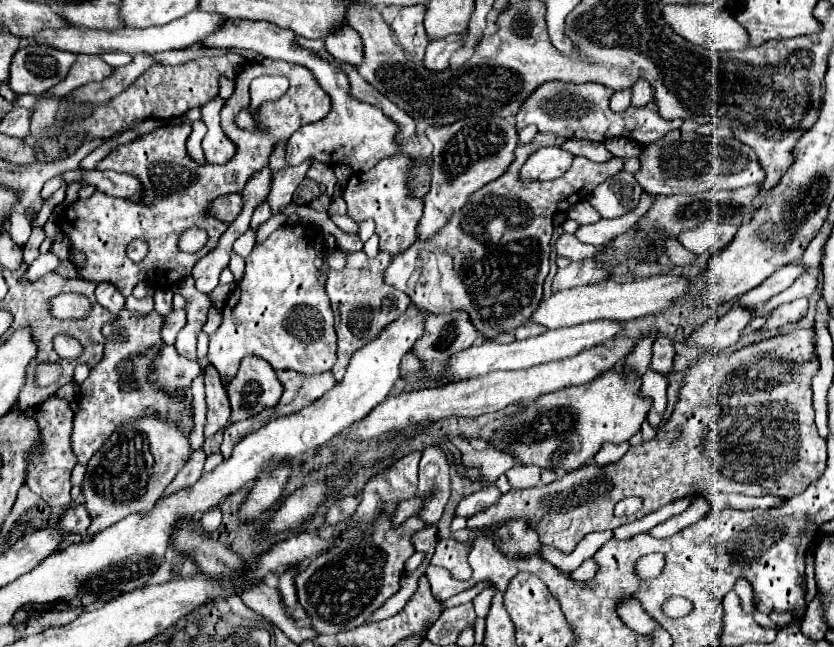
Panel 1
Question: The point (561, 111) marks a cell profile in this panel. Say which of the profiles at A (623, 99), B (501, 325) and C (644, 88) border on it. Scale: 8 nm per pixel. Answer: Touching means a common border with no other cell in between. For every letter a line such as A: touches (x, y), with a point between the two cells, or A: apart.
A: touches (612, 109)
B: touches (553, 133)
C: touches (640, 106)

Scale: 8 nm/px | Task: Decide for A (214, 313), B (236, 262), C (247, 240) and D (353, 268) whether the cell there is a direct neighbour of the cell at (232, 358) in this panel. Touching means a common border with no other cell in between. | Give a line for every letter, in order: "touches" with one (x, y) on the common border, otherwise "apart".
A: touches (220, 322)
B: touches (243, 272)
C: touches (250, 251)
D: touches (327, 294)

